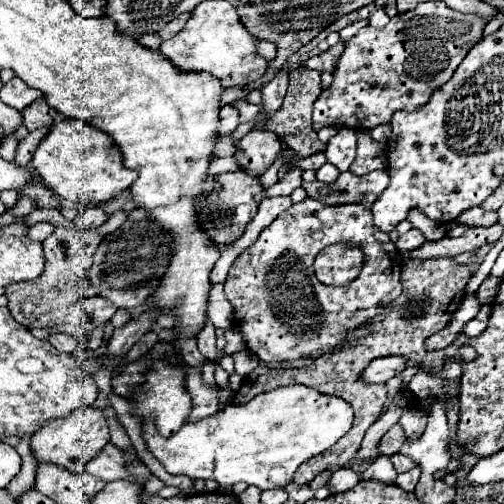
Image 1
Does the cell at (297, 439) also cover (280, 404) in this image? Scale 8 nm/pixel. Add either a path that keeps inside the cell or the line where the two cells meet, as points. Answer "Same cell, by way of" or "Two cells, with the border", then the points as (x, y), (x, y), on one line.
Same cell, by way of (286, 433)

